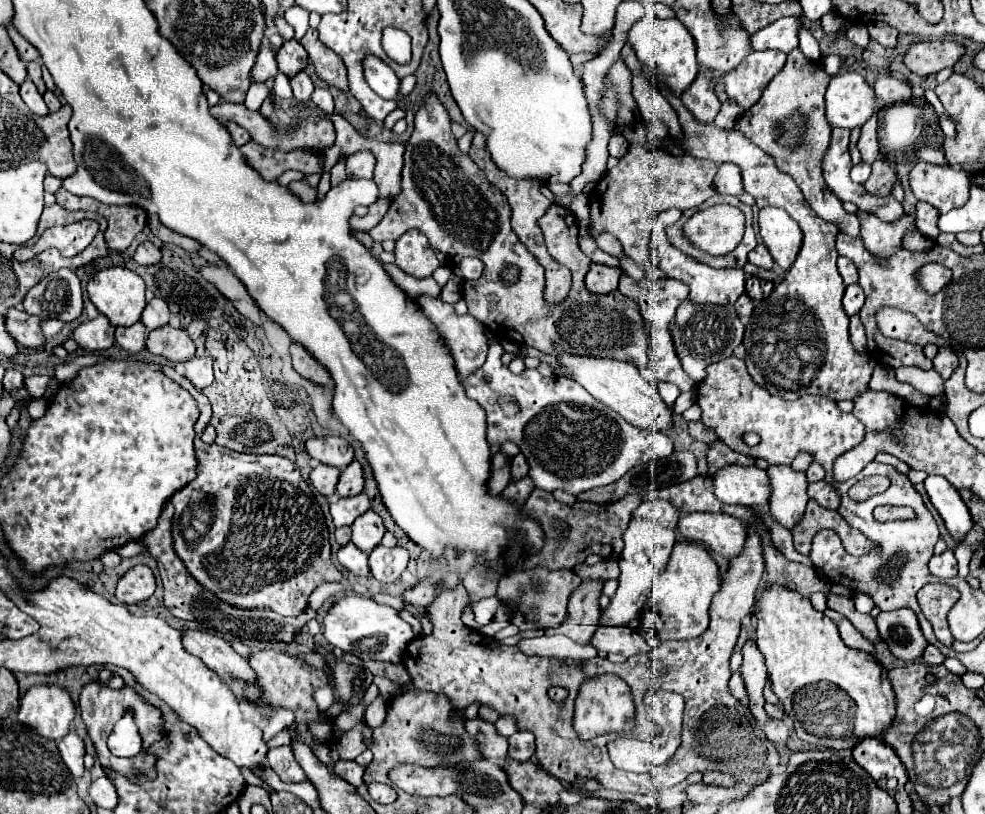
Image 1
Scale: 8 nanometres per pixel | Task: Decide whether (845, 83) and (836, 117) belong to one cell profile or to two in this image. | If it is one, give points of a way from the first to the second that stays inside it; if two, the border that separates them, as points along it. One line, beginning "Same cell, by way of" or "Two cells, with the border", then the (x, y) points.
Same cell, by way of (833, 98)

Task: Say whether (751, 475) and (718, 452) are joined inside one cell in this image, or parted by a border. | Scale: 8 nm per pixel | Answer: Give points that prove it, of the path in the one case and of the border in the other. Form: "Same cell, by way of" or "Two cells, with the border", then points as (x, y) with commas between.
Two cells, with the border (709, 474), (714, 474), (718, 472), (720, 469), (723, 469), (725, 466), (730, 465), (755, 465)

